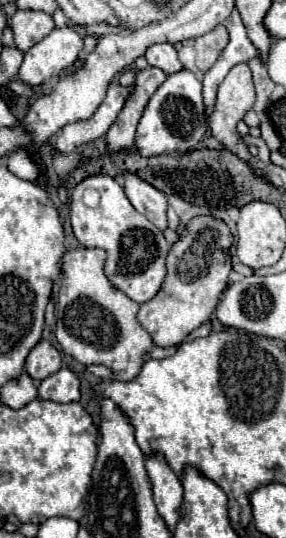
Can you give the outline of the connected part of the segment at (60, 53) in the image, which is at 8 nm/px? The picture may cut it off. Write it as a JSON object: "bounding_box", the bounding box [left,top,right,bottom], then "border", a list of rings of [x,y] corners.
{"bounding_box":[19,29,83,87],"border":[[[53,29],[45,39],[25,53],[19,79],[33,87],[41,85],[43,81],[57,77],[63,69],[71,67],[77,61],[81,49],[83,37],[75,29]]]}

